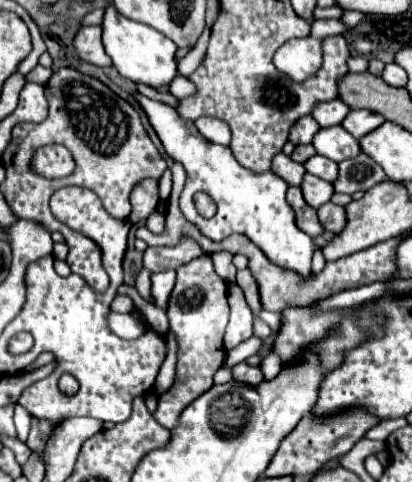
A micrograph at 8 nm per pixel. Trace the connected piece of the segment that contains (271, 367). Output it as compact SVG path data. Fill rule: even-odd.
M271 350L271 352L265 356L265 360L261 362L261 370L263 370L265 378L277 376L277 374L281 372L281 358Z

